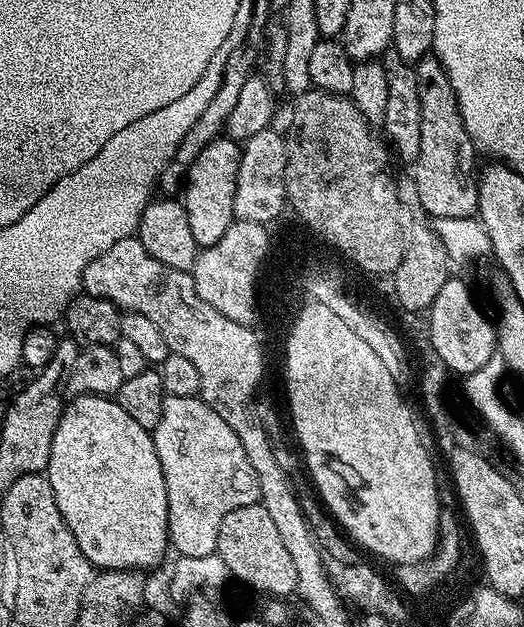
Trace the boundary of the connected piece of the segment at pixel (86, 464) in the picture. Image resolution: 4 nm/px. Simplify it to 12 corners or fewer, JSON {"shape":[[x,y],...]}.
{"shape":[[64,404],[45,476],[96,570],[169,553],[154,436]]}

